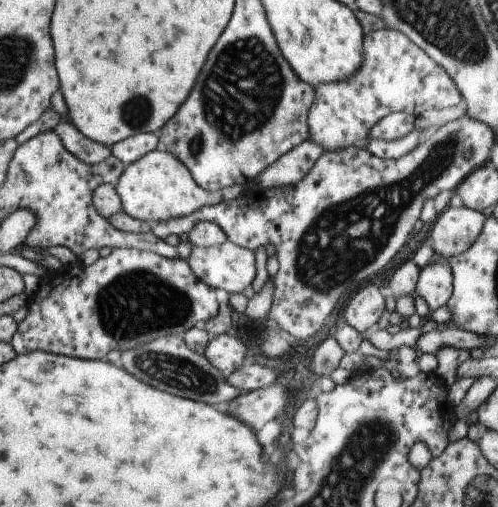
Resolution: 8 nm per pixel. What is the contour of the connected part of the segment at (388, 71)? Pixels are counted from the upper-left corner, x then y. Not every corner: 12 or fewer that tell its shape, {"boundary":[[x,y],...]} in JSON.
{"boundary":[[403,33],[363,35],[350,79],[314,86],[308,140],[364,146],[388,113],[462,100]]}

